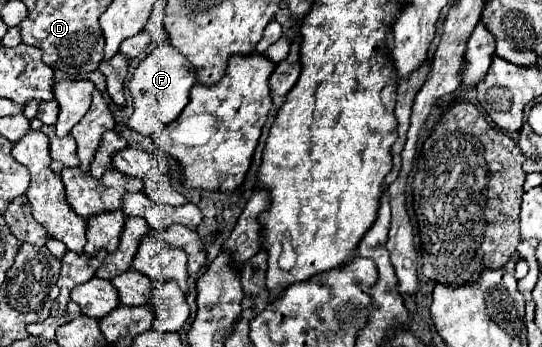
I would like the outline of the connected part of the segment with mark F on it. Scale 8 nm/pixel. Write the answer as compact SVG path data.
M169 42L161 44L133 72L129 92L133 96L135 110L133 110L127 126L141 136L155 136L169 122L173 122L181 114L181 110L187 106L189 90L195 82L197 82L197 76L195 76L193 66L189 66L189 60L185 56L177 54L177 50Z

